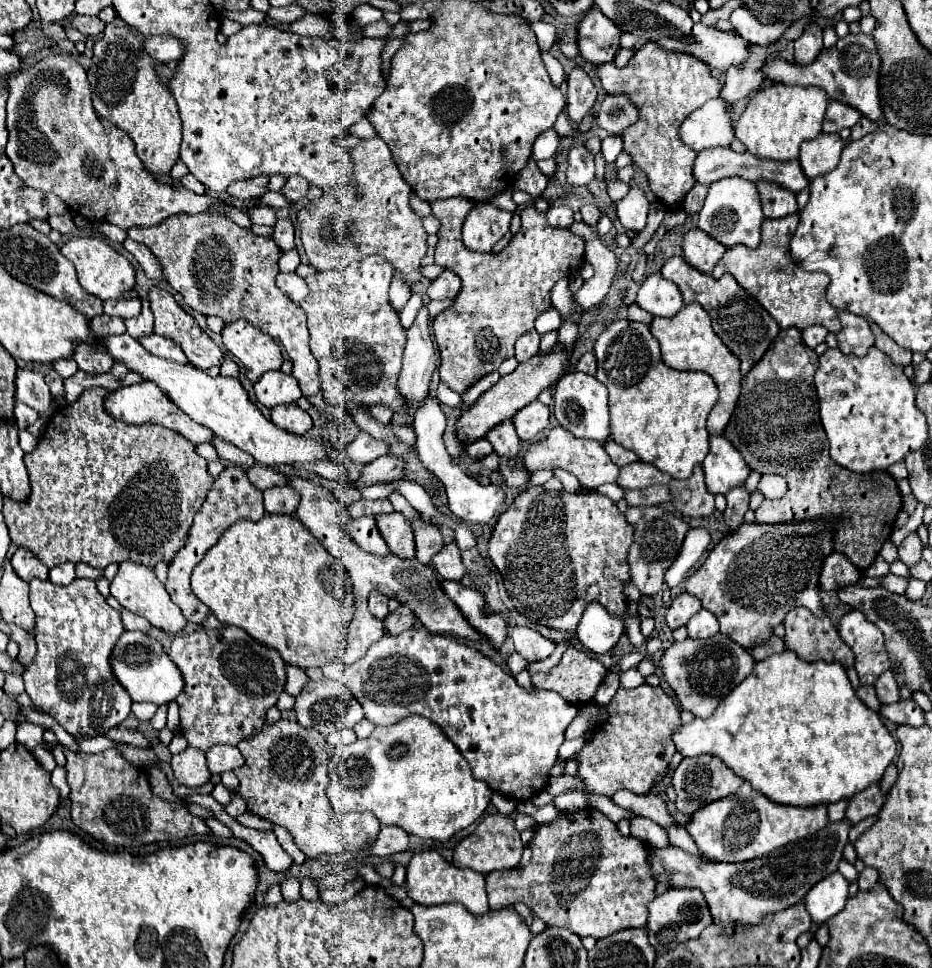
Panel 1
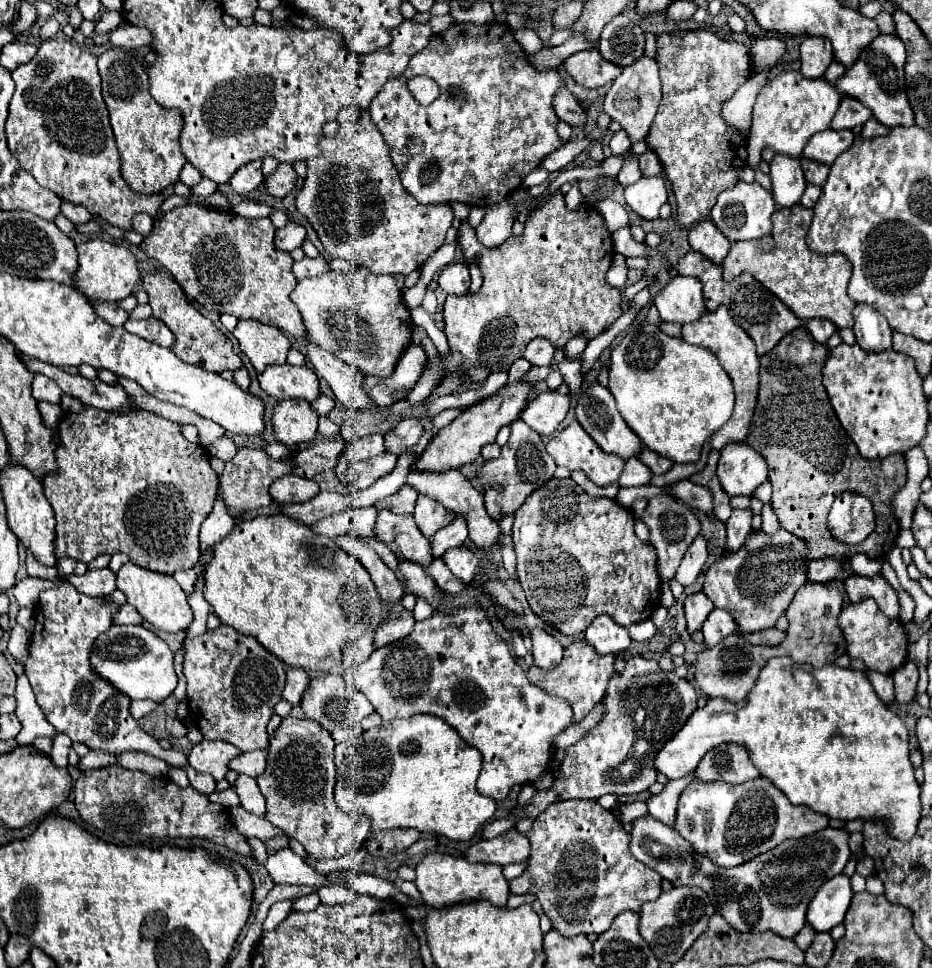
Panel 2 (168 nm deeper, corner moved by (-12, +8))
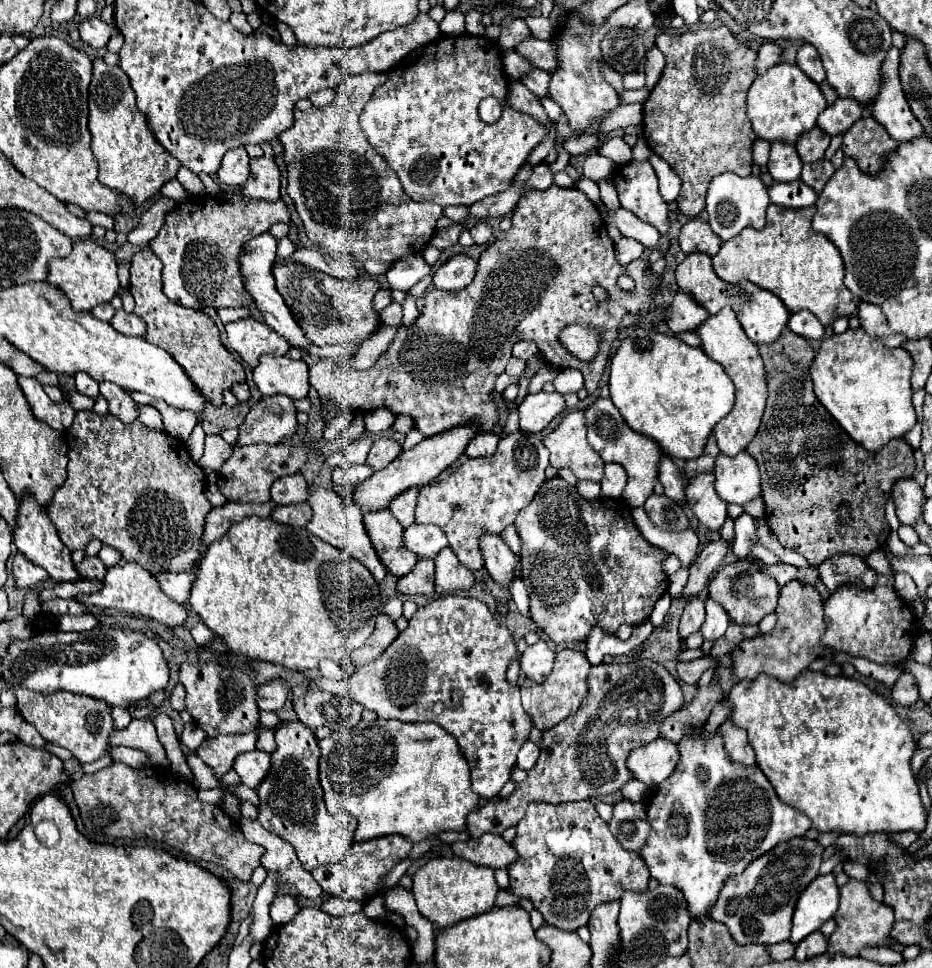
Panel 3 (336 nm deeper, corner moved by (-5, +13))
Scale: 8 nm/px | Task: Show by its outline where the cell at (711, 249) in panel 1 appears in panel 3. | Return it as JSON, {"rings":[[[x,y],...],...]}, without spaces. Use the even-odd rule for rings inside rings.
{"rings":[[[702,218],[688,220],[682,226],[678,242],[680,242],[680,248],[684,254],[704,252],[708,256],[714,256],[722,246],[722,240],[718,236],[714,236],[714,232],[710,230],[710,224]]]}

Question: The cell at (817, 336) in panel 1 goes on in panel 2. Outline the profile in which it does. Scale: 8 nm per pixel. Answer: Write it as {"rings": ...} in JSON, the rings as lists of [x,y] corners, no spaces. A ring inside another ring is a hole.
{"rings":[[[809,319],[807,323],[805,323],[805,329],[809,331],[809,335],[813,337],[813,341],[817,341],[817,343],[827,343],[827,339],[835,333],[835,325],[831,323],[831,321],[827,321],[827,319]]]}

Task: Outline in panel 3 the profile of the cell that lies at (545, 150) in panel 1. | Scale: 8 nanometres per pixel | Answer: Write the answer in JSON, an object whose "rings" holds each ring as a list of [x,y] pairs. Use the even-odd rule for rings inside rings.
{"rings":[[[542,98],[540,102],[542,102],[542,106],[544,106],[548,118],[550,118],[552,122],[558,122],[558,118],[560,118],[560,114],[562,114],[562,110],[558,108],[558,104],[556,104],[554,100],[550,100],[550,98]]]}

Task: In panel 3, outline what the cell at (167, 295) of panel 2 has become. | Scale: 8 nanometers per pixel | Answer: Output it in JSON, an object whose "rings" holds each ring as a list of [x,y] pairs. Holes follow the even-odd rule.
{"rings":[[[150,248],[140,250],[132,258],[130,266],[130,294],[136,300],[134,314],[140,316],[148,324],[146,340],[164,348],[174,356],[174,360],[186,370],[190,380],[198,386],[198,390],[212,402],[222,404],[222,392],[236,382],[244,380],[242,364],[224,348],[220,340],[220,332],[210,316],[200,310],[186,308],[166,300],[162,292],[162,262],[150,252]]]}

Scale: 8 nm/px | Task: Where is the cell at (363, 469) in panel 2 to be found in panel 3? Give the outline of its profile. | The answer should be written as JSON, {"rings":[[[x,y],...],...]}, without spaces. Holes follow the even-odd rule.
{"rings":[[[354,464],[354,466],[348,466],[348,468],[334,468],[332,470],[332,480],[334,480],[334,484],[356,488],[366,478],[370,478],[374,472],[376,470],[368,468],[368,464]]]}

